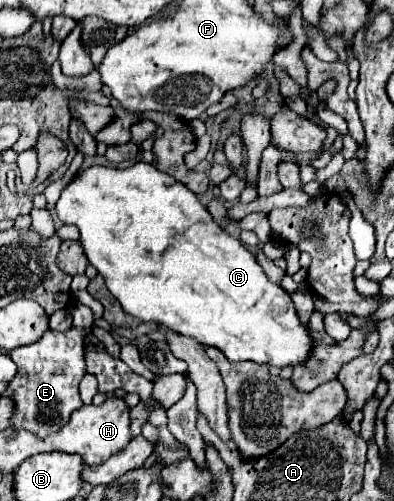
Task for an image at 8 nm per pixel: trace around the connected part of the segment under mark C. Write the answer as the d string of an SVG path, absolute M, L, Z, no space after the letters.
M136 162L124 170L120 168L110 168L110 166L90 166L84 172L76 174L62 190L62 196L56 202L56 214L64 224L72 224L80 230L80 244L84 248L84 254L88 258L88 262L104 276L108 290L112 292L112 296L122 304L124 312L140 318L140 320L154 320L158 324L168 326L170 330L182 334L182 336L190 336L194 340L198 340L200 344L206 346L216 346L218 350L222 350L226 354L228 360L232 362L242 362L242 360L254 360L254 362L268 362L272 366L288 366L288 364L300 364L308 358L310 348L312 348L312 338L308 334L308 328L300 324L296 310L294 310L294 302L290 300L290 296L276 284L272 284L268 280L268 276L264 274L262 266L256 262L254 254L244 248L240 244L240 240L232 238L224 228L220 228L212 216L208 214L208 210L200 204L198 196L194 192L190 192L184 184L176 182L174 178L170 178L168 174L162 174L160 170L156 170L154 164L146 164L146 162Z

